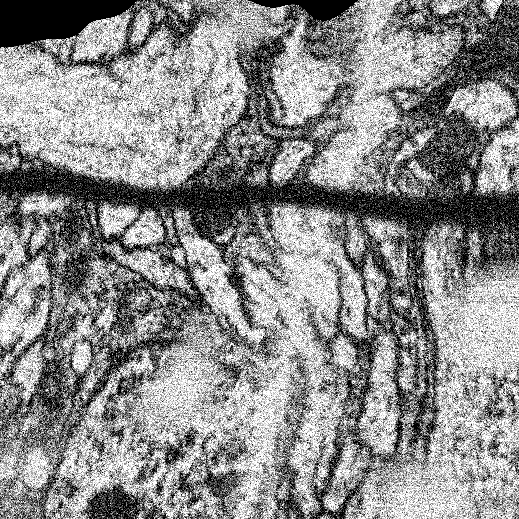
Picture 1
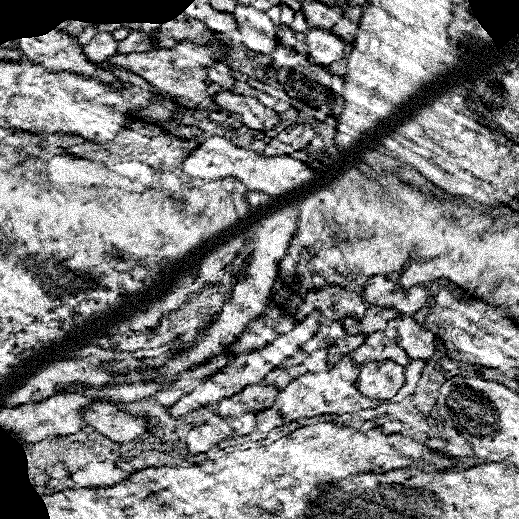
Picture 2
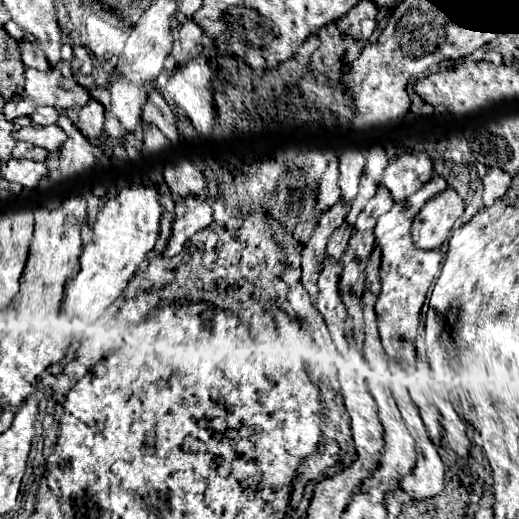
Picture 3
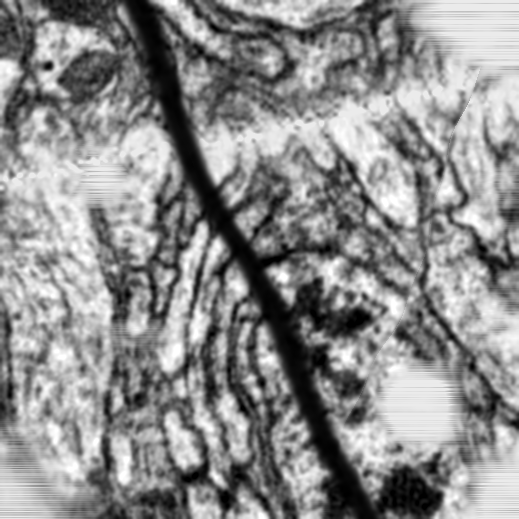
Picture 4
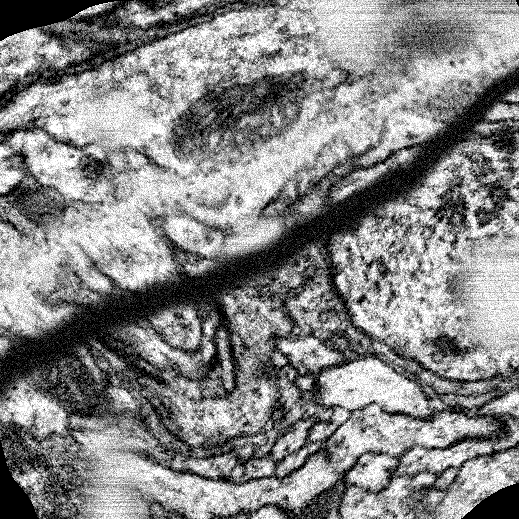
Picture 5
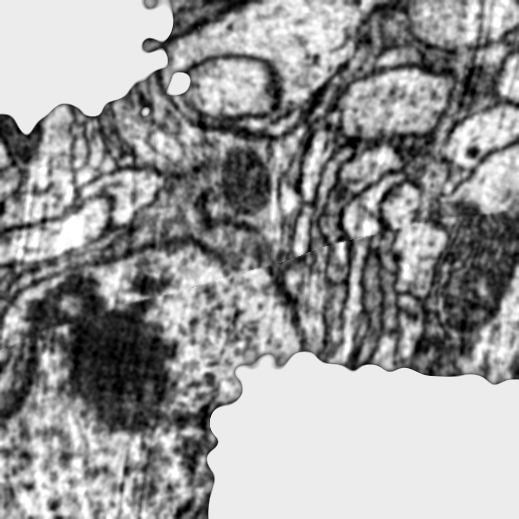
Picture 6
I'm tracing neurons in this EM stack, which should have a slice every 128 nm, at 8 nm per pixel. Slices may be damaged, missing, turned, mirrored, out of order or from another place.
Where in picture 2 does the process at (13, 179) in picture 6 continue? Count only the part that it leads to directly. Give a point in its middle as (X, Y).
(254, 116)

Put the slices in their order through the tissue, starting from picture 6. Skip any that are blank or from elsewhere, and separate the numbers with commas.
6, 5, 3, 4, 2, 1

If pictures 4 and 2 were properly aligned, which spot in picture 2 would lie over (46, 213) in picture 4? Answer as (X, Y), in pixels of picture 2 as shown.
(333, 456)

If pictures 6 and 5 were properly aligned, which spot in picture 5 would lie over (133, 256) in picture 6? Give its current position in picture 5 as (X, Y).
(368, 328)

